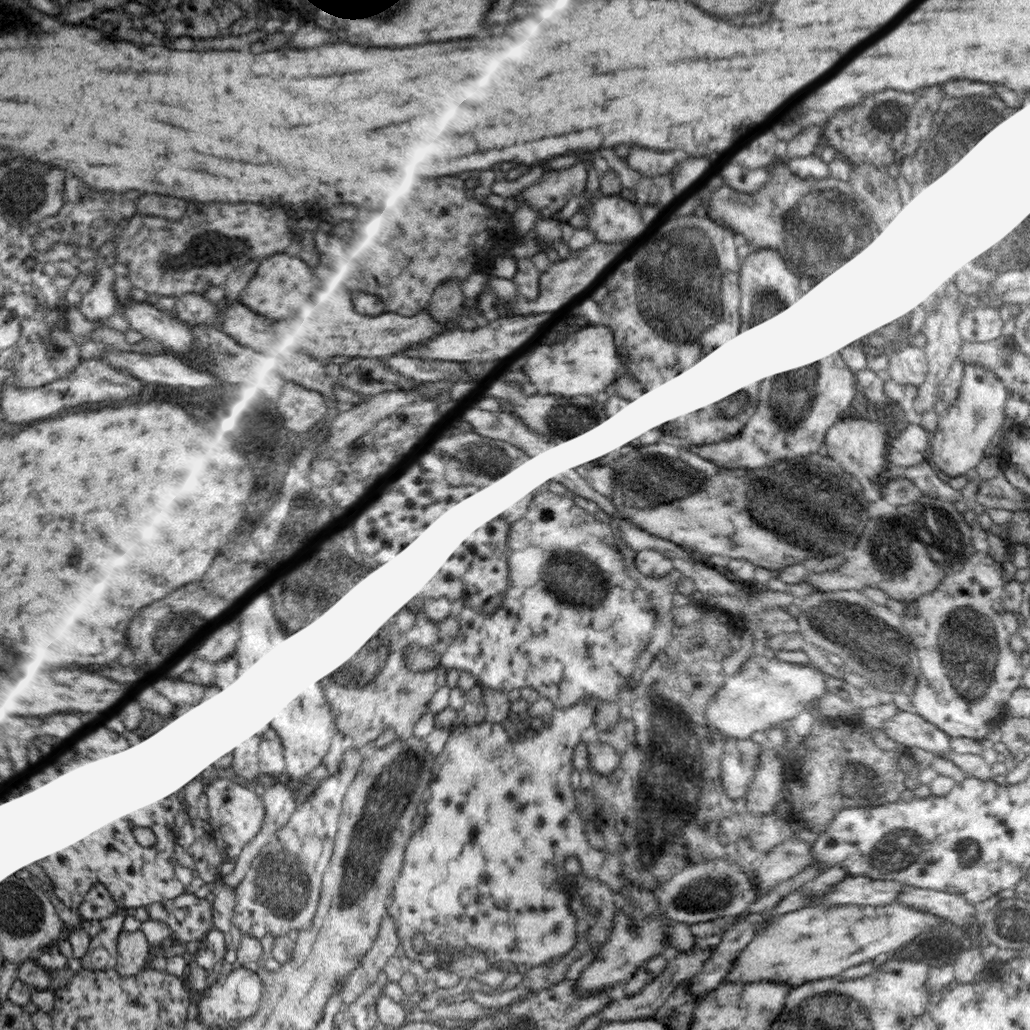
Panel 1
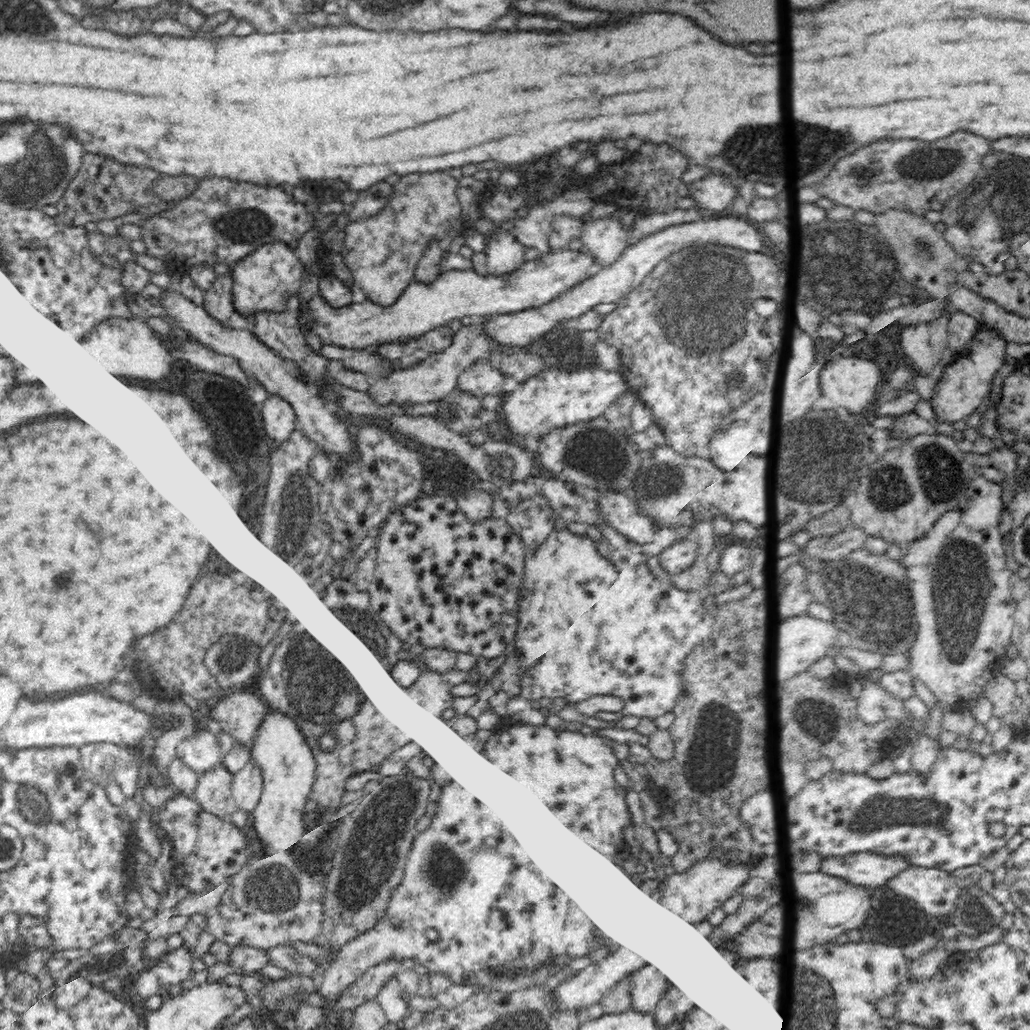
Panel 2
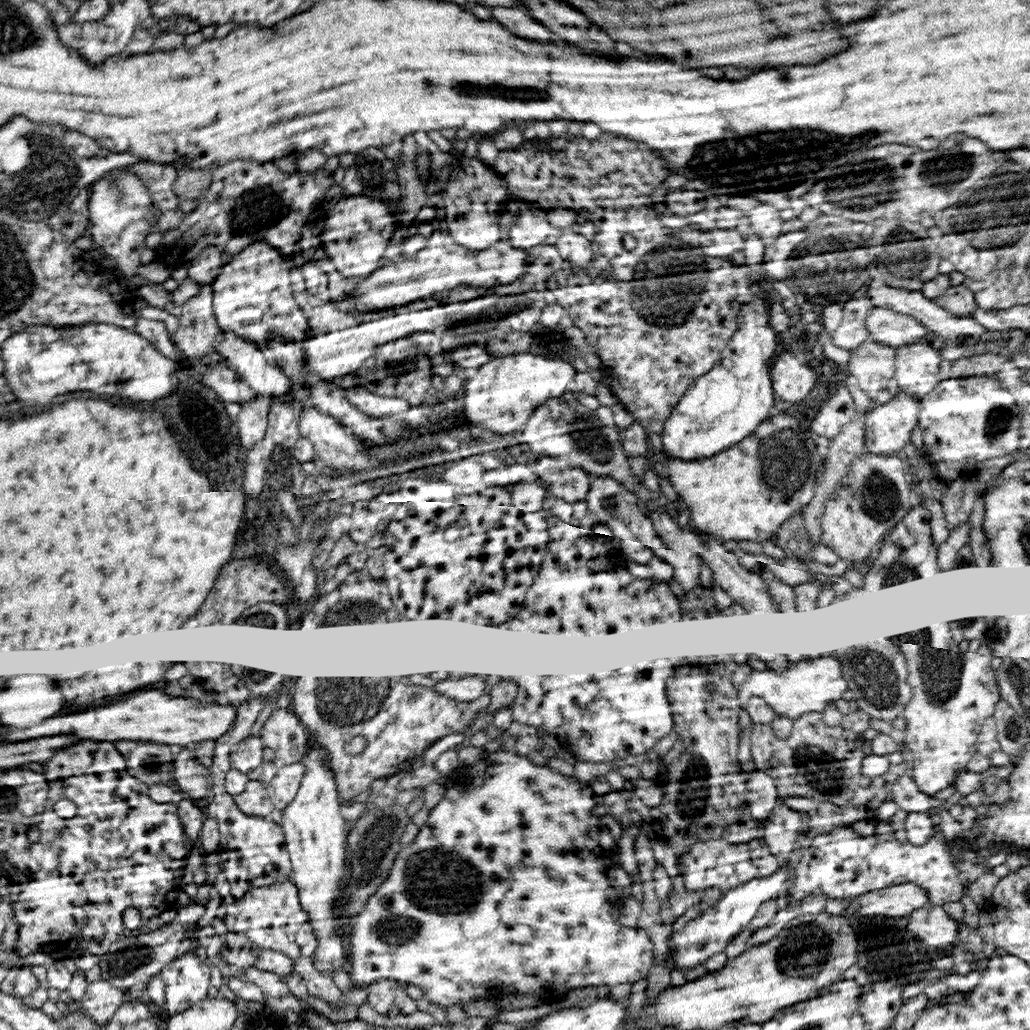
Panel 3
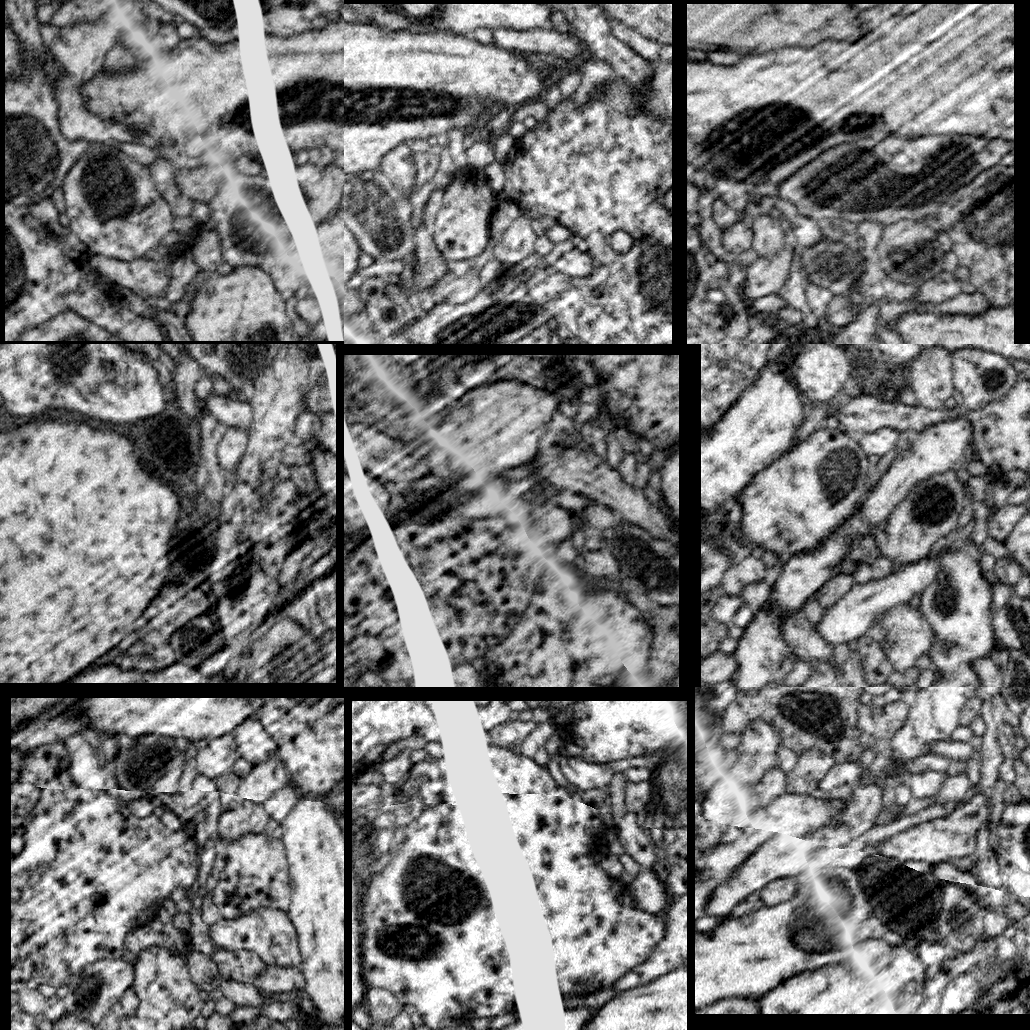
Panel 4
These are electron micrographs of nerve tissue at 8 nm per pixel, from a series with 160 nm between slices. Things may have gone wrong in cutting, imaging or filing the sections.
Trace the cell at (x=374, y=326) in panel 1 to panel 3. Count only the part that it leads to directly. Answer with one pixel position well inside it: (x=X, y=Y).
(x=442, y=264)

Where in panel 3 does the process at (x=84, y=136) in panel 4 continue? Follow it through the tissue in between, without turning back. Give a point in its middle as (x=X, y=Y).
(x=96, y=43)

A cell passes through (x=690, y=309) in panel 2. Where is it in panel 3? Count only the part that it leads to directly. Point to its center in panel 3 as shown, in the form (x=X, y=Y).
(x=660, y=323)

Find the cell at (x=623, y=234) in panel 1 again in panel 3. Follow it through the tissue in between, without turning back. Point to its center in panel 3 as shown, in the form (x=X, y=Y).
(x=575, y=249)

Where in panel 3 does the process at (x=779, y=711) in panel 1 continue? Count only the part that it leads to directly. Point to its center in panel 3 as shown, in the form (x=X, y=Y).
(x=811, y=685)

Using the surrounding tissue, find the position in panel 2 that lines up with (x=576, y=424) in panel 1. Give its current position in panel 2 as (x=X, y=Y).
(x=585, y=453)

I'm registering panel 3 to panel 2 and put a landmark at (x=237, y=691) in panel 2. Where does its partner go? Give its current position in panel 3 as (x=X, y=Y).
(x=275, y=698)

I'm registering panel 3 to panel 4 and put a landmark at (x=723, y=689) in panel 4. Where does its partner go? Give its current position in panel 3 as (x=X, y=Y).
(x=734, y=742)

